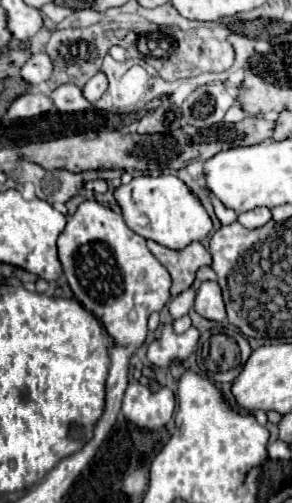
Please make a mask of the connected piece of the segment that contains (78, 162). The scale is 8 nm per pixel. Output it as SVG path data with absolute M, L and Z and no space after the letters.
M250 118L236 124L222 124L222 126L210 126L210 128L194 128L186 126L184 130L174 130L168 134L122 134L118 130L102 130L102 132L86 132L76 136L64 136L50 142L40 144L28 144L22 148L24 158L52 170L52 168L66 168L70 172L82 172L82 170L104 170L104 168L120 168L124 172L134 170L168 170L168 168L184 168L190 162L206 162L212 156L216 156L222 150L228 150L232 146L254 146L264 140L272 138L276 122L266 118Z

